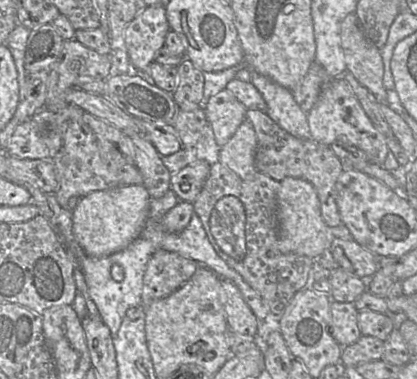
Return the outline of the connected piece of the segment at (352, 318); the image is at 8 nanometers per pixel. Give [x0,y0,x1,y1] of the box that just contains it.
[331,301,362,346]

